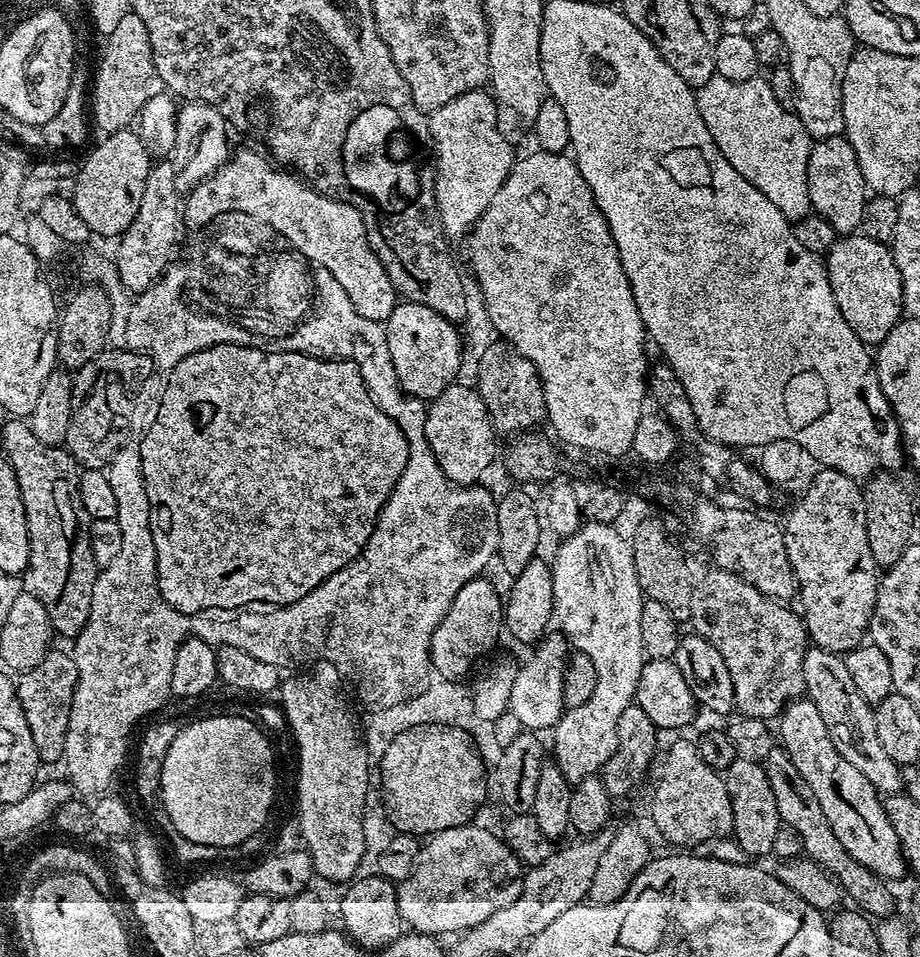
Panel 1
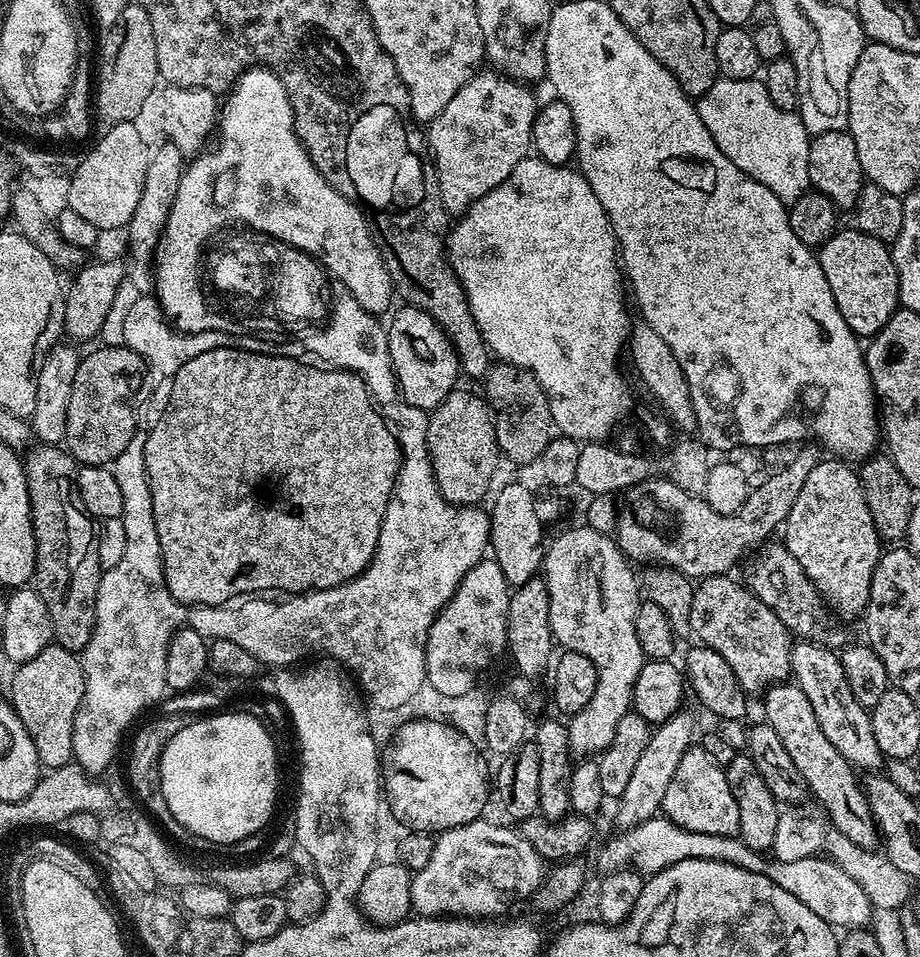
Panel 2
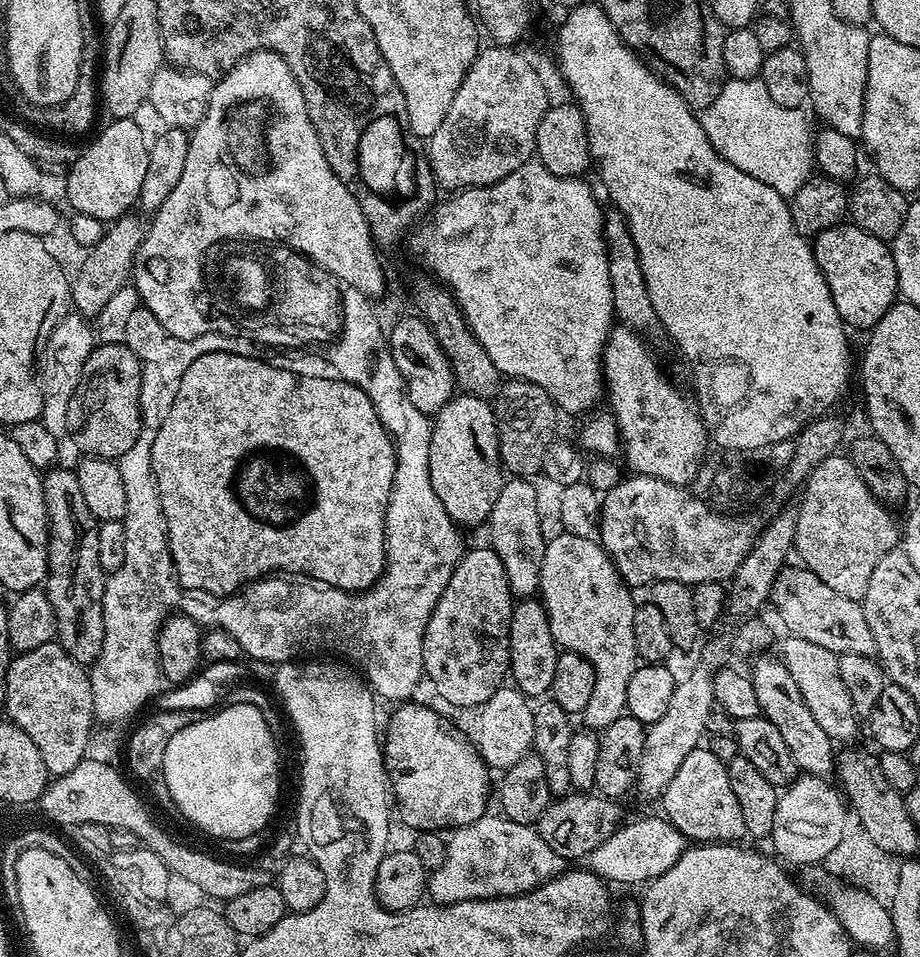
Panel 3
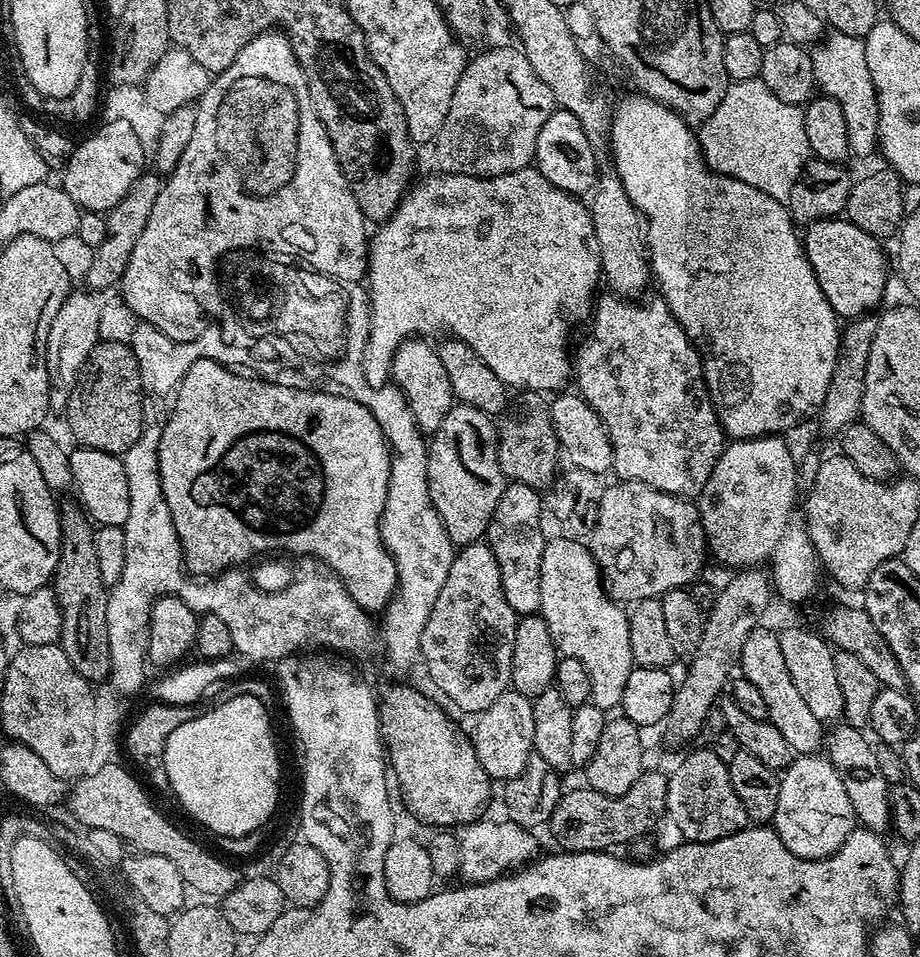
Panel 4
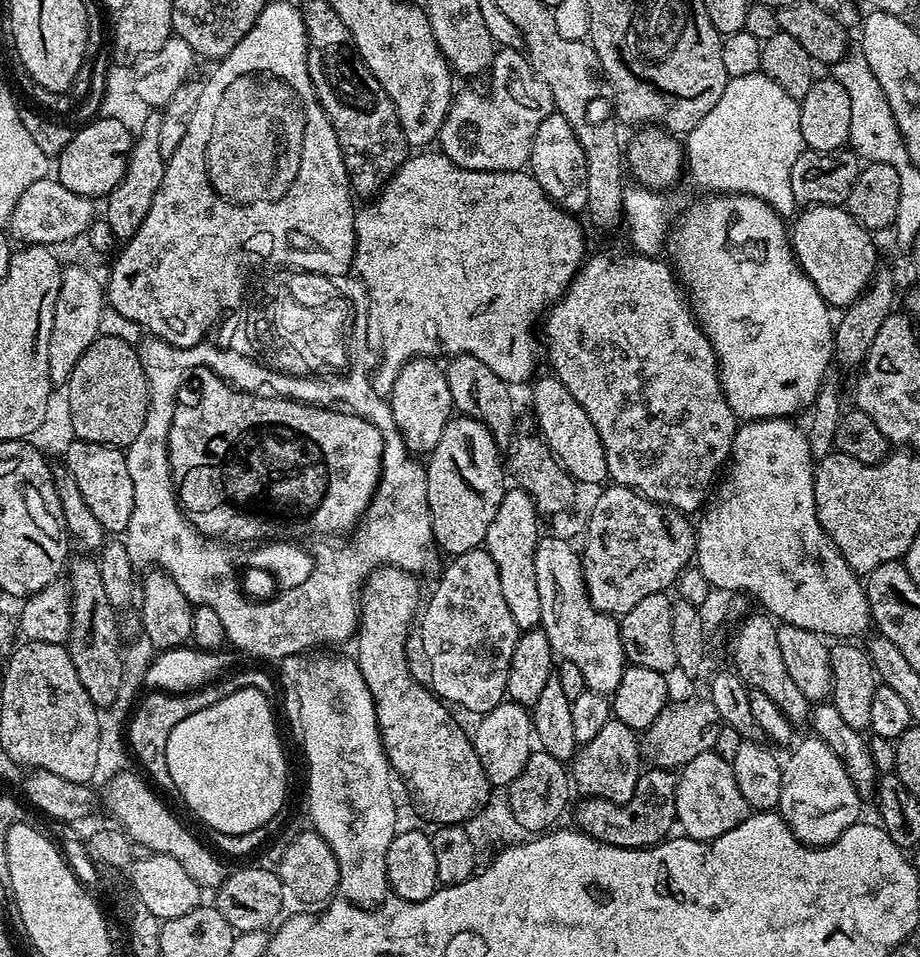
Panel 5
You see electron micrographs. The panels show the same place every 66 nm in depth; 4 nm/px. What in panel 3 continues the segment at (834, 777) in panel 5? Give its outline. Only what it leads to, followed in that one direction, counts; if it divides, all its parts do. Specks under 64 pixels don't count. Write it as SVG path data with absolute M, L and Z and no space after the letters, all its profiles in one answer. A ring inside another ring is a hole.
M800 774L797 775L793 784L787 785L786 790L779 793L774 810L774 826L772 827L770 843L772 843L773 848L771 851L785 865L823 865L827 854L842 839L842 832L846 830L850 812L846 807L846 800L843 795L837 794L833 798L832 808L820 797L828 792L828 788L824 784L827 783L821 777Z

